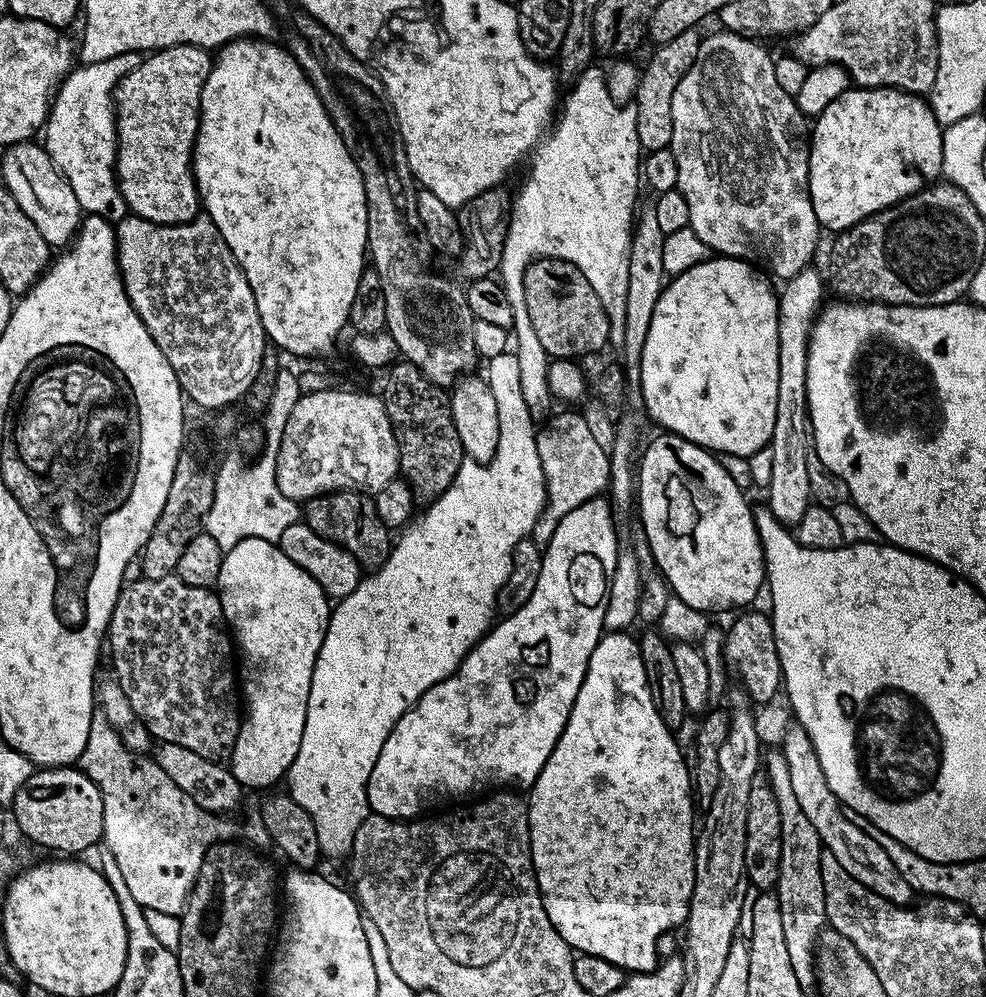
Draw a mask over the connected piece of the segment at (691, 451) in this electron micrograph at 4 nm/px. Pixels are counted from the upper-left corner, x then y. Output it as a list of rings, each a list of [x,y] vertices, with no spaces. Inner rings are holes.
[[[659,434],[648,445],[643,448],[638,456],[638,510],[640,506],[640,520],[644,523],[643,539],[653,554],[653,562],[659,569],[660,575],[664,577],[671,595],[686,605],[693,607],[694,610],[713,614],[713,612],[724,612],[727,608],[736,608],[735,610],[744,610],[749,607],[748,604],[755,598],[766,584],[766,573],[764,571],[764,548],[758,538],[758,530],[754,519],[753,505],[748,505],[748,500],[744,497],[742,489],[736,485],[736,480],[719,464],[717,457],[709,452],[707,448],[699,448],[694,442],[690,442],[681,436],[671,434]]]

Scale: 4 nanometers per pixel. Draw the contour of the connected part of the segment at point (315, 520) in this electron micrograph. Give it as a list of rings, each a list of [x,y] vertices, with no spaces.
[[[345,490],[316,496],[303,505],[302,520],[310,526],[310,530],[314,530],[314,534],[346,549],[359,562],[361,569],[381,568],[392,552],[393,533],[382,522],[382,518],[378,518],[376,502],[371,495]]]

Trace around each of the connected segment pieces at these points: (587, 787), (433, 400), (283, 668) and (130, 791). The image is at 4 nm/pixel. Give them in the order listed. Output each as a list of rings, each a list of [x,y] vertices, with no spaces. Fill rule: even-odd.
[[[605,631],[601,636],[598,646],[594,646],[594,654],[590,654],[590,662],[586,666],[586,678],[582,678],[582,686],[578,690],[578,698],[574,698],[574,706],[570,710],[570,718],[566,722],[566,726],[562,730],[562,734],[558,738],[558,742],[554,746],[554,750],[550,754],[550,758],[546,762],[546,766],[542,766],[542,774],[538,774],[536,783],[530,789],[530,795],[527,797],[528,806],[528,825],[530,826],[530,846],[532,847],[532,869],[536,872],[536,881],[540,887],[540,897],[544,899],[544,909],[550,918],[550,922],[558,930],[558,934],[568,943],[569,949],[575,950],[577,953],[585,952],[586,954],[594,954],[598,958],[606,958],[606,962],[610,962],[614,966],[618,966],[625,973],[633,972],[652,972],[658,966],[656,960],[656,943],[659,942],[660,936],[667,934],[671,928],[679,929],[681,925],[687,921],[688,907],[692,901],[692,891],[694,890],[694,878],[696,877],[696,858],[694,855],[694,824],[692,828],[692,804],[694,805],[694,780],[690,775],[690,764],[684,761],[684,756],[680,753],[680,748],[676,745],[673,729],[668,728],[662,722],[662,718],[658,714],[658,710],[654,706],[654,698],[650,698],[650,686],[646,682],[646,670],[642,666],[642,658],[640,657],[640,642],[635,635],[629,634],[627,631],[610,632]]]
[[[403,358],[387,369],[388,381],[384,384],[382,399],[384,409],[390,418],[390,426],[394,430],[394,438],[400,444],[399,475],[407,480],[408,487],[417,501],[431,502],[439,498],[454,482],[464,461],[464,447],[458,438],[458,430],[452,417],[452,402],[449,393],[441,385],[430,382],[410,361]]]
[[[246,538],[225,552],[216,588],[224,617],[238,645],[242,661],[242,700],[246,705],[230,767],[241,789],[268,788],[287,777],[302,742],[314,666],[328,629],[330,597],[302,566],[294,566],[294,562],[286,558],[279,543],[262,538]]]
[[[100,710],[93,711],[90,734],[78,761],[80,771],[85,772],[96,783],[104,803],[103,843],[114,854],[119,872],[123,875],[130,895],[144,907],[158,910],[161,914],[181,917],[188,905],[188,896],[196,884],[196,875],[204,861],[204,855],[213,844],[232,838],[236,828],[227,824],[227,819],[217,813],[208,812],[190,794],[178,790],[178,786],[156,765],[155,759],[132,752],[122,742],[120,733],[105,718]]]

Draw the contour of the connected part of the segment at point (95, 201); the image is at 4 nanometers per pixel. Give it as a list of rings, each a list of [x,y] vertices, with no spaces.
[[[127,51],[126,54],[115,55],[114,58],[108,58],[103,62],[83,63],[78,65],[76,70],[72,72],[70,70],[57,87],[48,119],[45,121],[46,138],[42,140],[43,145],[61,176],[74,191],[81,211],[87,215],[100,216],[113,224],[120,223],[128,214],[127,204],[121,196],[115,176],[117,156],[115,88],[125,74],[130,70],[136,70],[142,64],[144,57],[141,51]]]

